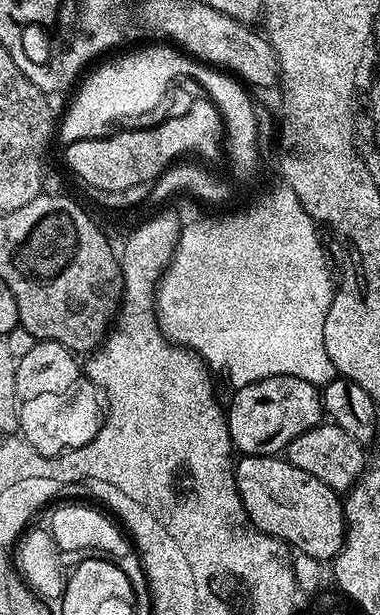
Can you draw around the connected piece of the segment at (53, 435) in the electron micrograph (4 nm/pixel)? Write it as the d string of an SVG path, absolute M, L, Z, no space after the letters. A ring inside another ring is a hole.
M43 339L35 342L31 351L24 358L17 360L16 369L16 397L18 398L18 431L28 446L41 455L65 455L67 451L75 451L92 437L96 437L100 426L100 411L98 415L99 388L91 383L86 376L83 364L77 363L75 352L56 341Z

